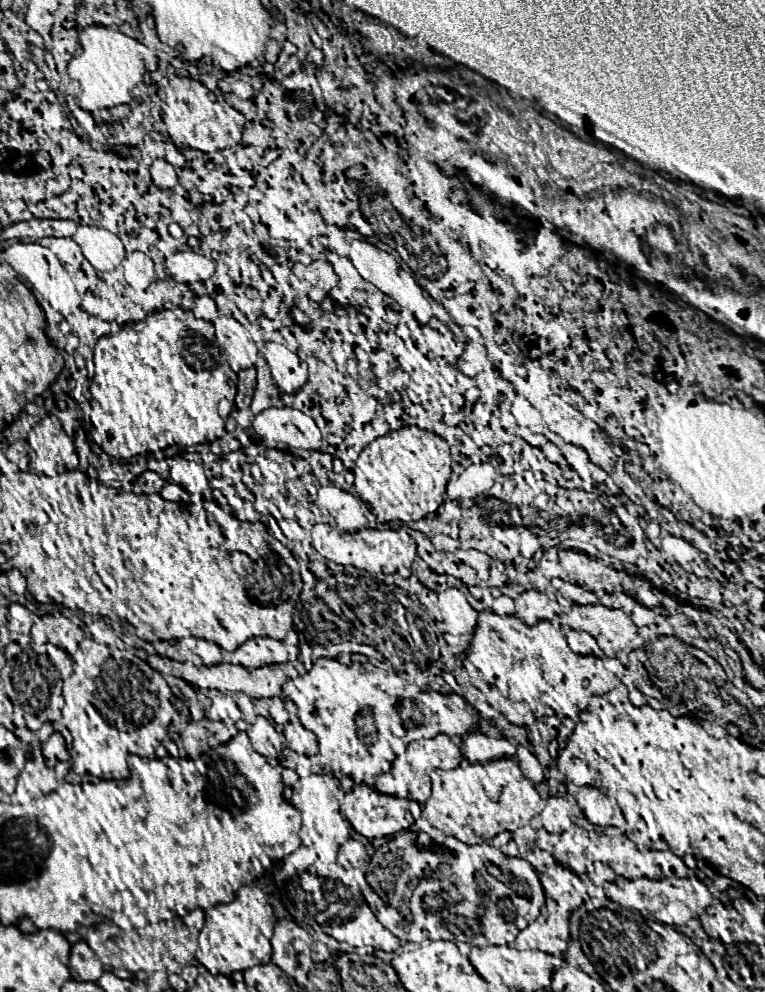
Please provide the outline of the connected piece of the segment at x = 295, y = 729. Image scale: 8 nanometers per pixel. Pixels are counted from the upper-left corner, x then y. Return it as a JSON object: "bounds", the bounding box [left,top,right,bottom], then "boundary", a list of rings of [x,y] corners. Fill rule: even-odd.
{"bounds":[282,723,318,757],"boundary":[[[286,723],[286,725],[282,725],[282,735],[284,735],[284,739],[286,739],[286,747],[292,749],[294,753],[304,755],[304,757],[316,755],[318,743],[316,743],[314,735],[308,733],[302,725]]]}

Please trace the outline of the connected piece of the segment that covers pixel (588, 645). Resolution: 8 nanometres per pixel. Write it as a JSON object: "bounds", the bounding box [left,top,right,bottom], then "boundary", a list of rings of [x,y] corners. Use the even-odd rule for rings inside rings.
{"bounds":[566,631,602,657],"boundary":[[[568,631],[566,641],[568,641],[570,651],[576,651],[576,655],[602,657],[602,651],[600,651],[600,647],[596,645],[596,641],[594,641],[590,635],[582,633],[582,631]]]}

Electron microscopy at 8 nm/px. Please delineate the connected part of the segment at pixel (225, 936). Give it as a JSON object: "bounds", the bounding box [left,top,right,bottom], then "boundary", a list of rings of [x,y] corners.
{"bounds":[196,885,276,975],"boundary":[[[242,885],[238,891],[238,897],[232,903],[222,903],[222,905],[216,905],[206,911],[206,925],[198,937],[200,955],[196,955],[196,959],[212,975],[230,975],[234,971],[246,971],[260,963],[272,963],[270,941],[272,941],[272,933],[274,933],[274,923],[276,923],[276,917],[274,917],[270,903],[266,901],[266,893],[258,885]]]}

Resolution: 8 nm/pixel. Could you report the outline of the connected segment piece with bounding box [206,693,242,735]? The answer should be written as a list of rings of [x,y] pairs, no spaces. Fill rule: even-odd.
[[[216,693],[210,697],[210,705],[206,707],[206,717],[210,721],[222,721],[228,727],[228,731],[234,735],[236,733],[234,723],[242,719],[242,713],[230,695]]]

